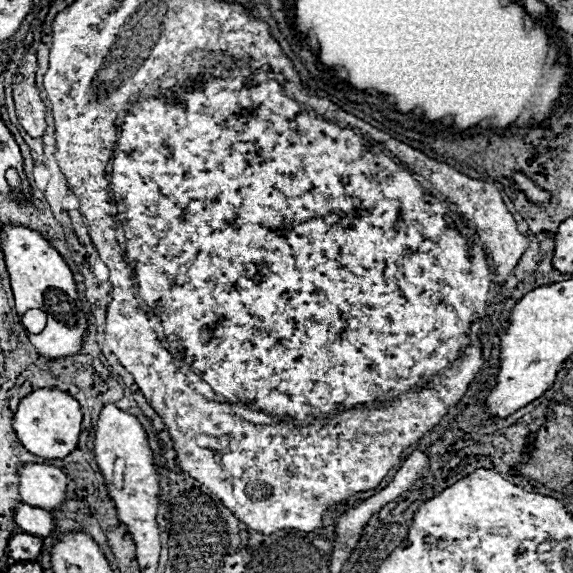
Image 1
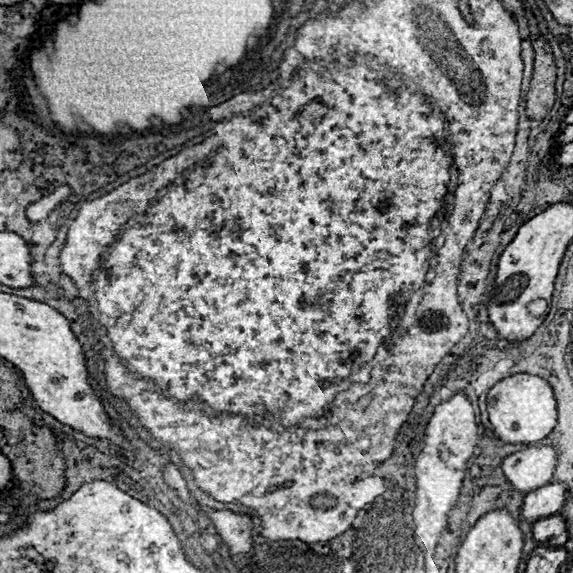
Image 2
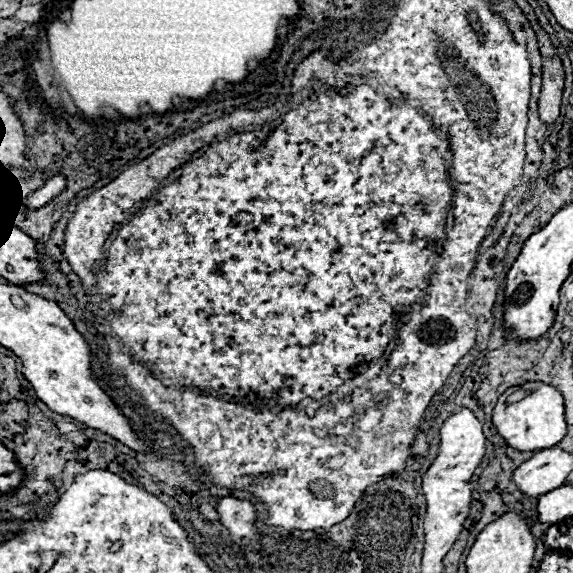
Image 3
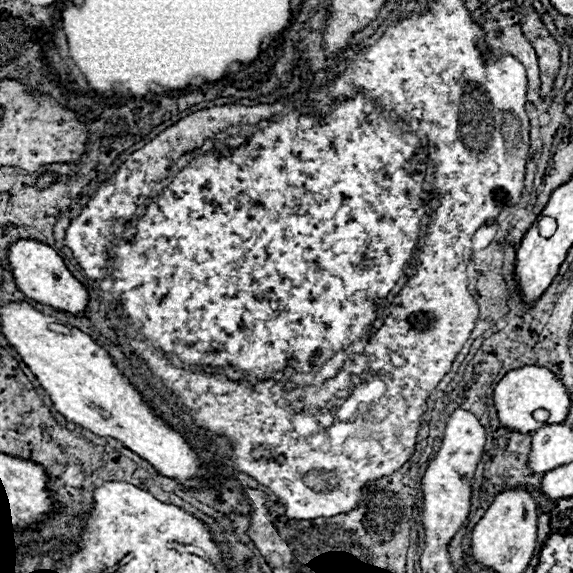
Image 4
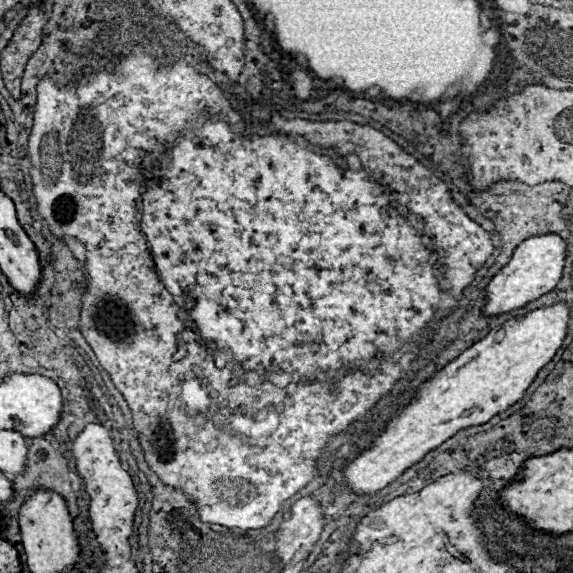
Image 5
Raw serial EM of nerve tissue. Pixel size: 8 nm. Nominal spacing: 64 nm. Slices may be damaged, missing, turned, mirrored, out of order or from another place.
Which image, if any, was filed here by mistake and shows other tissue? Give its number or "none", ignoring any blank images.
none

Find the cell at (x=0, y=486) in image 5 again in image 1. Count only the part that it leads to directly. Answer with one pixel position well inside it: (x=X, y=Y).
(x=34, y=522)

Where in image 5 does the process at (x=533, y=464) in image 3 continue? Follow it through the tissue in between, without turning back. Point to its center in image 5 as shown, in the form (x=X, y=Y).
(x=5, y=451)

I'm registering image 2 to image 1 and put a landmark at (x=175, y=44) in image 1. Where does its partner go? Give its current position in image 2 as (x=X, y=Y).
(x=392, y=33)

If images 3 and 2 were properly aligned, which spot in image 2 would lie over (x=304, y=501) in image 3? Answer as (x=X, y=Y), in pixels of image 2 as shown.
(x=309, y=512)

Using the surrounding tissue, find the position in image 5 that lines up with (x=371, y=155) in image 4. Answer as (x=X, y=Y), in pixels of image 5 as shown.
(x=192, y=165)

